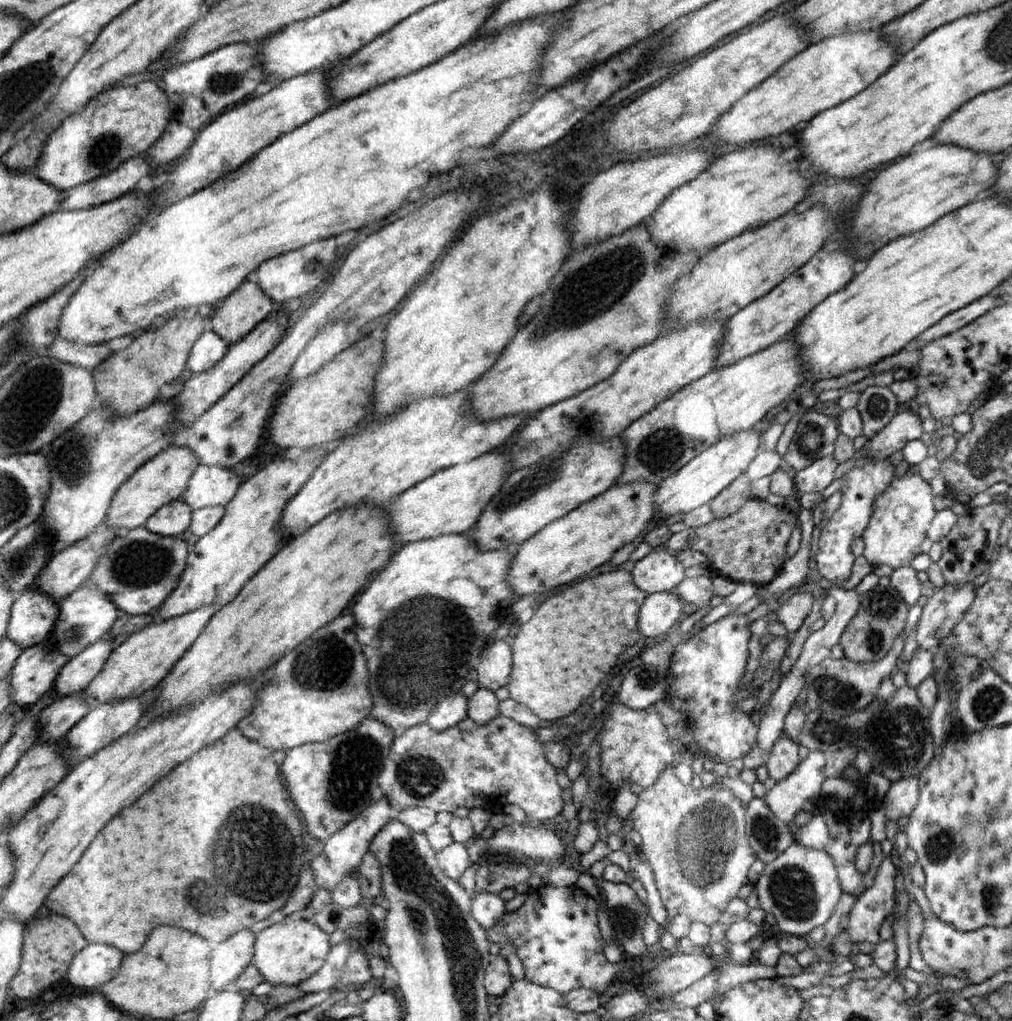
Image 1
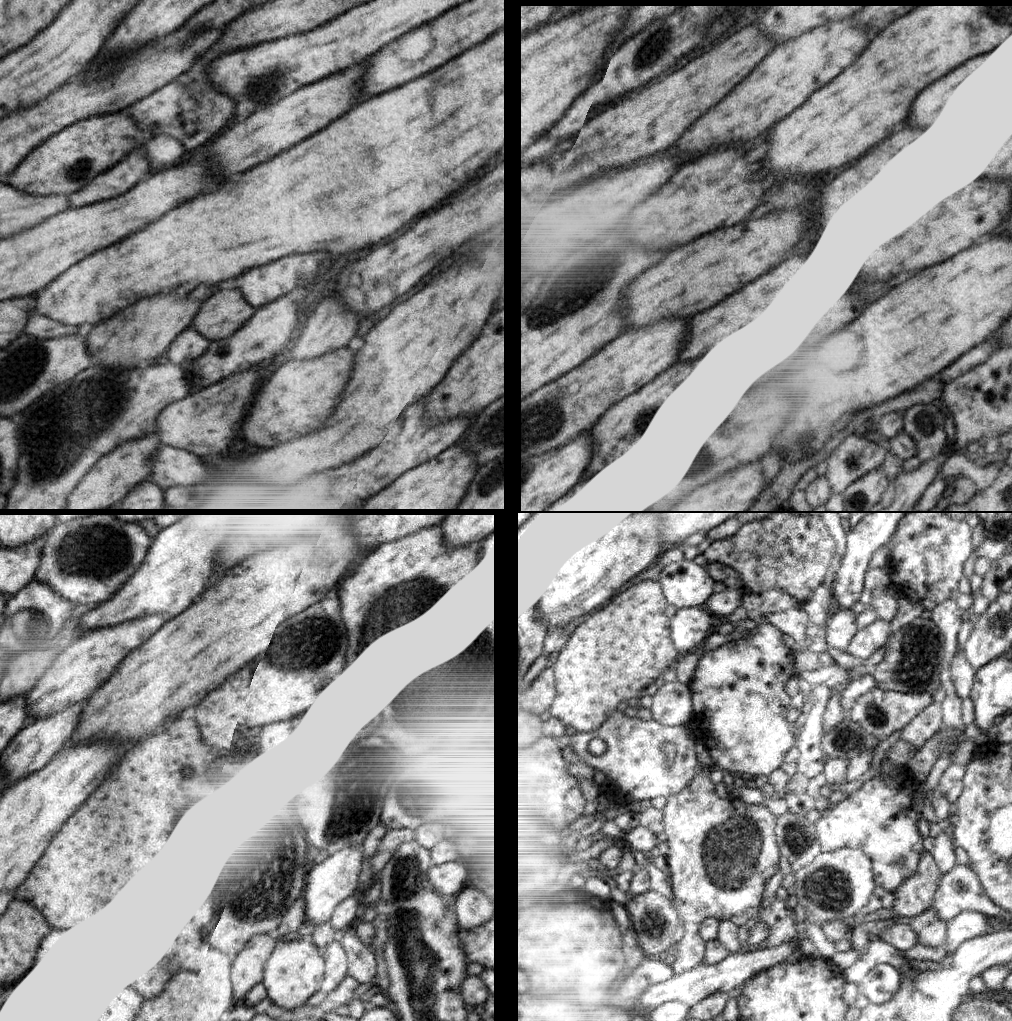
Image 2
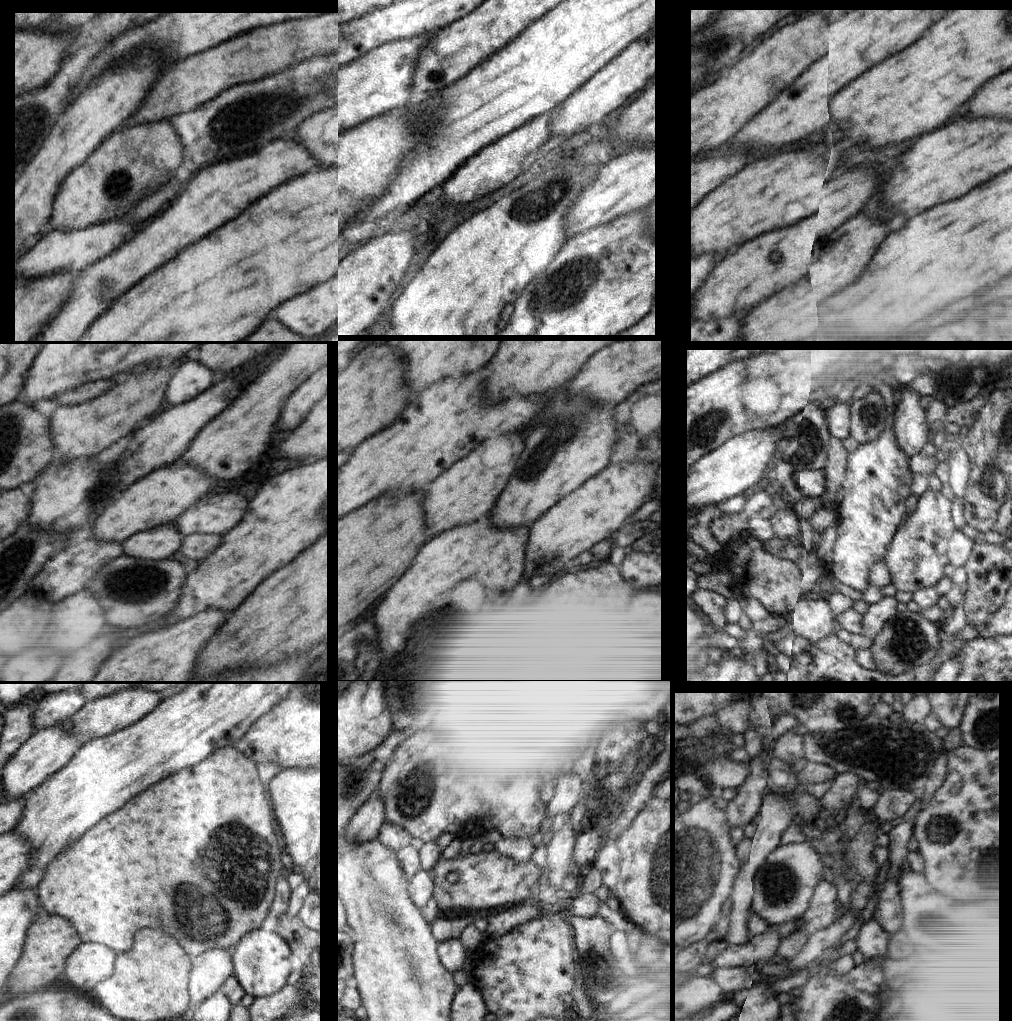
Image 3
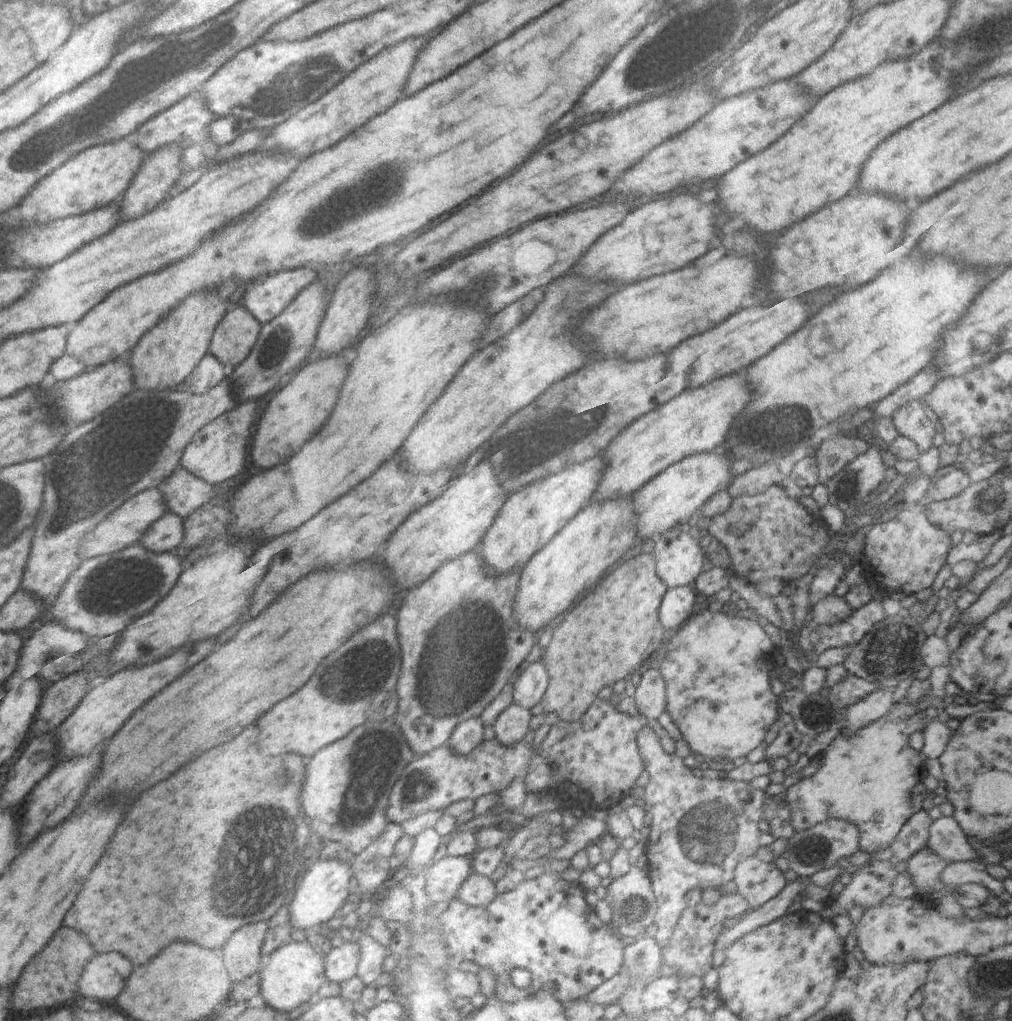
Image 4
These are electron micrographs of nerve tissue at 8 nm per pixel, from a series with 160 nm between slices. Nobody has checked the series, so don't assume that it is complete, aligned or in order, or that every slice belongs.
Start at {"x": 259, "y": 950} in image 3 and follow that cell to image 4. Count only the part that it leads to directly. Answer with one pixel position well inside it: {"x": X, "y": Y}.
{"x": 293, "y": 974}

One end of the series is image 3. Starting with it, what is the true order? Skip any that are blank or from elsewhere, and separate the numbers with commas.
3, 1, 2, 4

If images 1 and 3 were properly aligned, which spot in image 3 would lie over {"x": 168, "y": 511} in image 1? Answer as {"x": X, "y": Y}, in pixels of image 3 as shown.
{"x": 149, "y": 536}

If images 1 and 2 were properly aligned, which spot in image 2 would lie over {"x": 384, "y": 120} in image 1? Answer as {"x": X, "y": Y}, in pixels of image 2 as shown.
{"x": 370, "y": 137}

